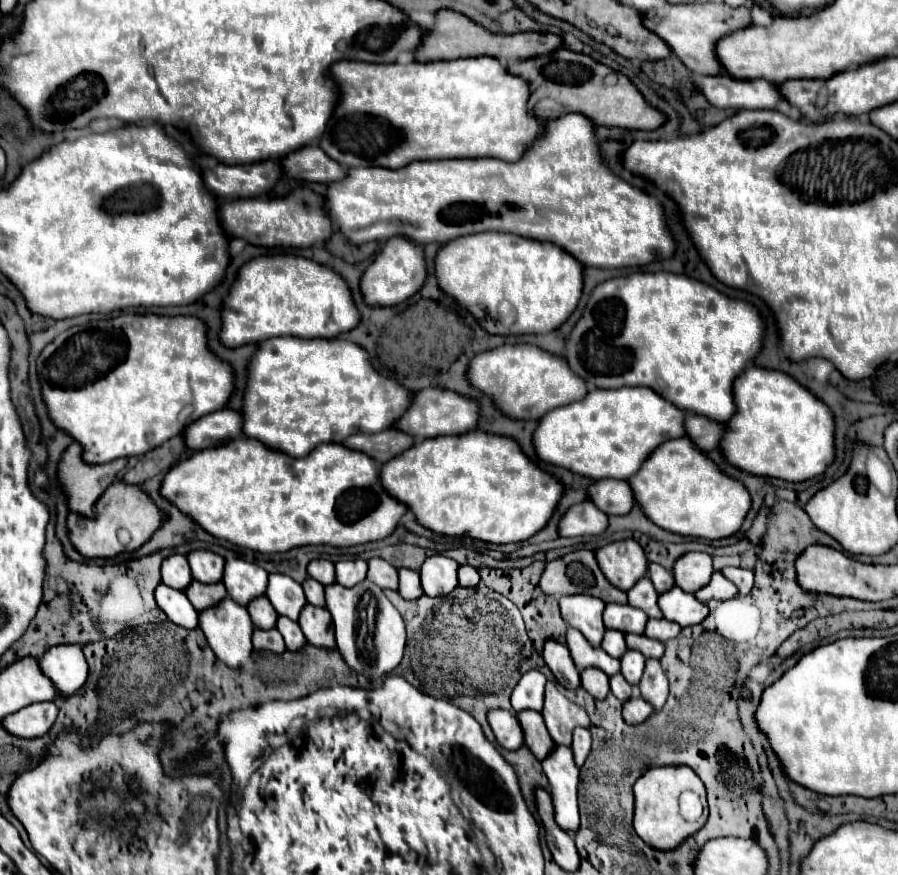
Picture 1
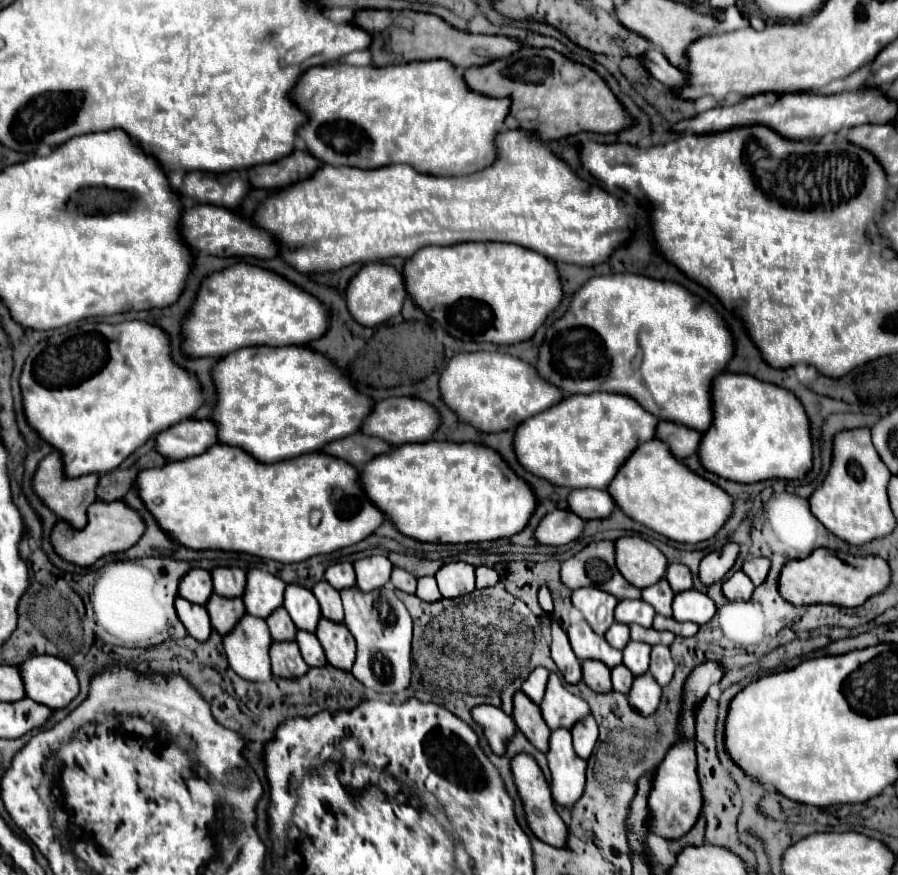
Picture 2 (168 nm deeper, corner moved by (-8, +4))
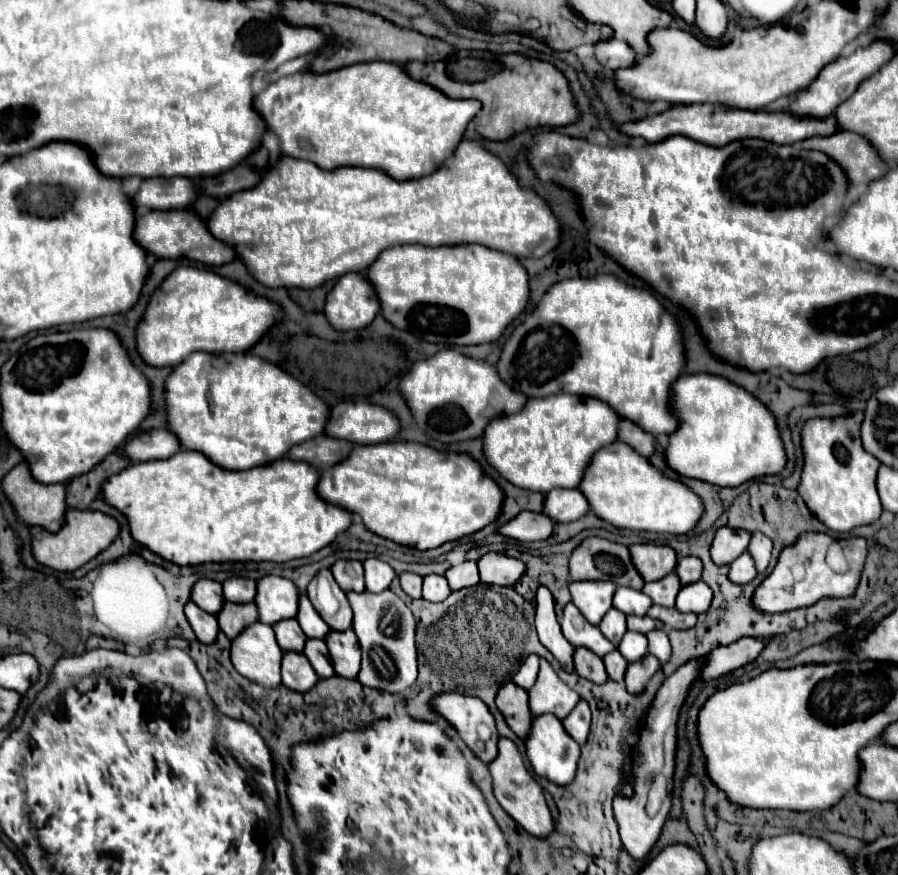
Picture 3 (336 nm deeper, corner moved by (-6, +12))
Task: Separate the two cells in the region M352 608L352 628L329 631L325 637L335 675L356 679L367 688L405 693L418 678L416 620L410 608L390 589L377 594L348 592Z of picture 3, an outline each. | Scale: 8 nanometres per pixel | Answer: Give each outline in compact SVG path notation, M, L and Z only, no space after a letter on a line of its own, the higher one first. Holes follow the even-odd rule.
M390 589L377 594L369 591L348 592L346 596L353 613L352 630L362 652L361 671L356 680L367 688L404 694L418 678L416 620L413 613Z
M354 630L329 631L324 641L335 675L356 679L361 671L362 652Z

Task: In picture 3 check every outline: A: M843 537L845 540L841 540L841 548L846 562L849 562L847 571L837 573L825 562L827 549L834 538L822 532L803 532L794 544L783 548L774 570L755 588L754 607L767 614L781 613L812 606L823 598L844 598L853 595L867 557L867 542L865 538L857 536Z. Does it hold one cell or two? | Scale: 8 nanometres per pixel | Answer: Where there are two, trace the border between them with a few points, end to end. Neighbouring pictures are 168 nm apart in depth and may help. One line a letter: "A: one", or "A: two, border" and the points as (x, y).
A: one

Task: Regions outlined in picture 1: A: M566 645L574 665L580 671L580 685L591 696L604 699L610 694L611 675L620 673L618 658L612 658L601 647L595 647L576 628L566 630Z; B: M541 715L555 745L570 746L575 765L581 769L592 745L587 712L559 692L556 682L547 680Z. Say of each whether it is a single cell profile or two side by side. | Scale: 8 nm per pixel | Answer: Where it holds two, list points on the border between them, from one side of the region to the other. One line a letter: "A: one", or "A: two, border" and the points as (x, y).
A: two, border (579, 670), (592, 666), (597, 667), (610, 676)
B: two, border (589, 729), (581, 726), (576, 727), (571, 732), (570, 745)

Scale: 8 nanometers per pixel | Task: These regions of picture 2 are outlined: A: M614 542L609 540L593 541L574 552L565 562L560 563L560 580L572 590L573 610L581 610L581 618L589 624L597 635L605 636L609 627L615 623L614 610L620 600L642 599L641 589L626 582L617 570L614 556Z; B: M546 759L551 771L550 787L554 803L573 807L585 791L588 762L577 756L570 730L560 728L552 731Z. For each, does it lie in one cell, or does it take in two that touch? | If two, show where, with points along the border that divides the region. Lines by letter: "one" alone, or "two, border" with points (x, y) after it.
A: two, border (572, 590), (578, 587), (598, 587), (614, 595), (619, 600)
B: one

